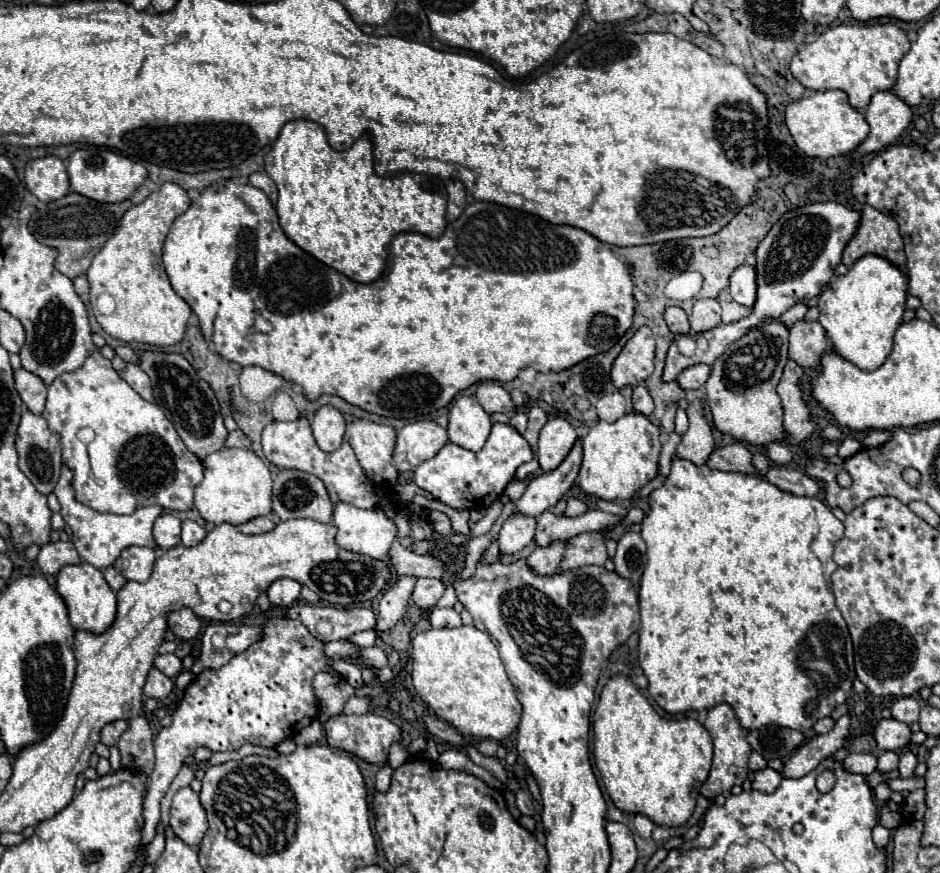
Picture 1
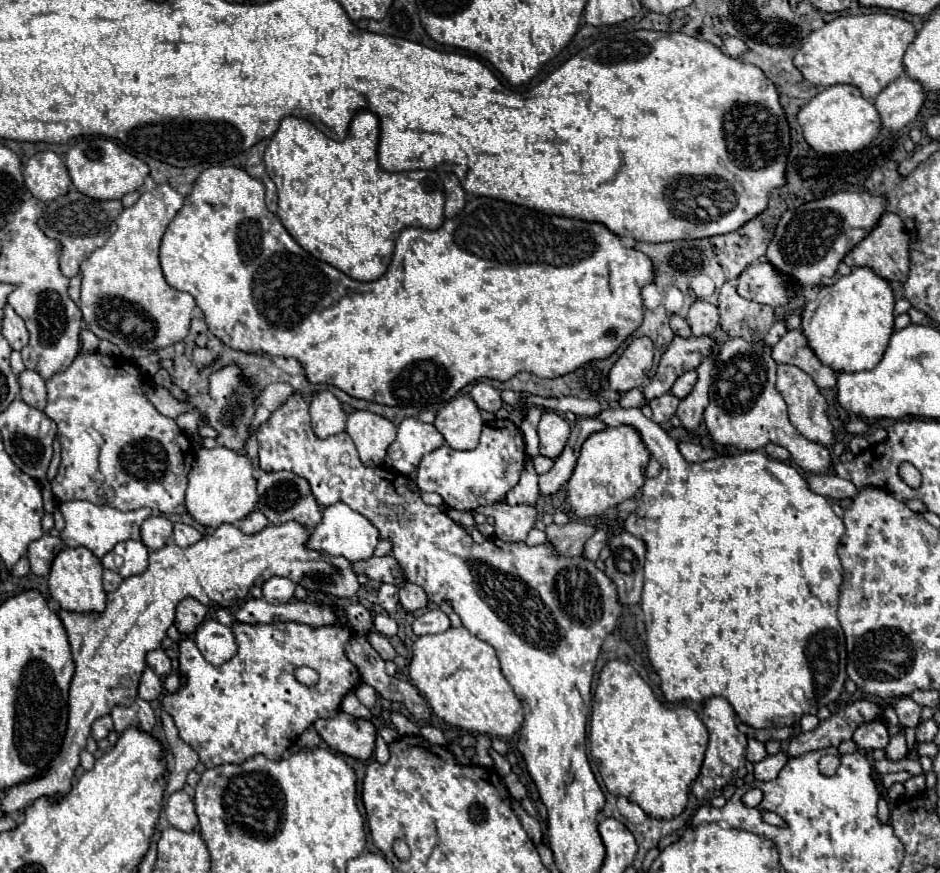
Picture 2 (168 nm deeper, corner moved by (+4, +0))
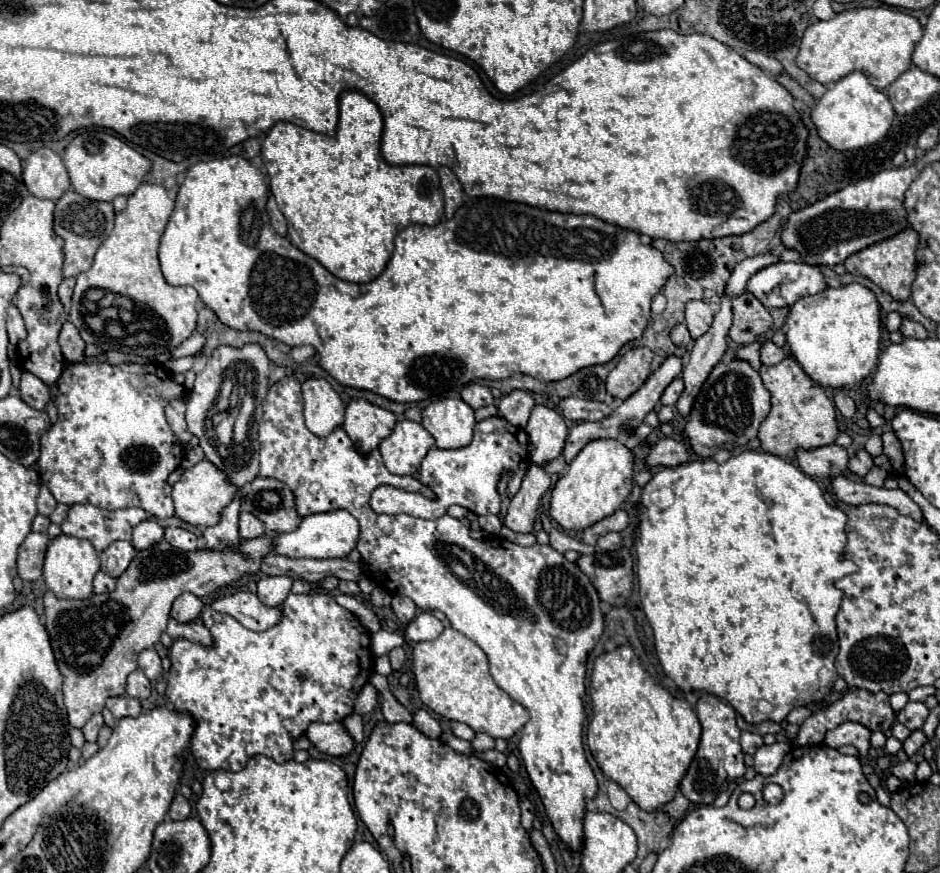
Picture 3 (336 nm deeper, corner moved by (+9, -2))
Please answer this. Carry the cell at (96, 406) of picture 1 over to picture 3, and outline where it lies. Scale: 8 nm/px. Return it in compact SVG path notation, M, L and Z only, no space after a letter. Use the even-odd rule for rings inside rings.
M77 363L59 377L57 409L59 419L41 435L41 457L37 471L49 487L57 503L77 505L89 503L99 509L141 507L151 517L173 517L173 499L167 477L181 463L183 451L175 439L167 419L165 405L173 399L183 399L185 387L177 383L161 365L109 365L109 363Z

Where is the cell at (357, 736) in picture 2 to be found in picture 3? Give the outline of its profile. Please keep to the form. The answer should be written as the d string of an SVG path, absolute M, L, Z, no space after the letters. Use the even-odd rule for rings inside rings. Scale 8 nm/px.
M311 723L305 735L321 753L333 757L347 755L353 749L353 739L345 731L343 723Z

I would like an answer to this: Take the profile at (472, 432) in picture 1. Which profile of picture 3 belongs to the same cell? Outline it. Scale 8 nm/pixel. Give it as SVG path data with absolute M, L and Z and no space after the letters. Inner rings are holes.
M439 399L423 409L421 425L433 435L441 449L459 449L469 445L473 437L473 409L463 399Z

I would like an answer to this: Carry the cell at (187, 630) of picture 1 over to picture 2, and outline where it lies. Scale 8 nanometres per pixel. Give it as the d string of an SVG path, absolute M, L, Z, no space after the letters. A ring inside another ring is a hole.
M186 597L176 607L174 627L182 635L192 635L198 629L198 625L204 621L204 615L206 615L206 607L202 603L198 603L196 599Z

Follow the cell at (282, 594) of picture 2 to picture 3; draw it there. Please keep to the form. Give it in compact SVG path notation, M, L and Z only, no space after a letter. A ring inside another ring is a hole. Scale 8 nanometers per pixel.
M261 577L257 581L257 597L267 607L279 607L291 593L291 577Z

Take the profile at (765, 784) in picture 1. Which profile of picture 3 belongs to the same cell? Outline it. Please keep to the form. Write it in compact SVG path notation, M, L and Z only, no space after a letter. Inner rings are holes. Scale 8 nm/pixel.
M777 741L773 745L761 745L755 753L755 765L753 765L755 771L761 775L773 775L779 769L779 765L789 749L791 749L791 745L787 741Z

